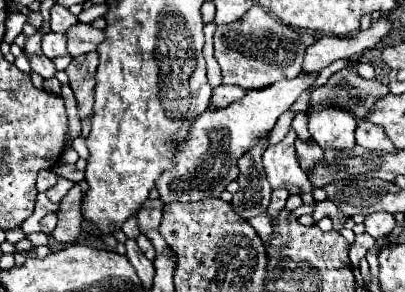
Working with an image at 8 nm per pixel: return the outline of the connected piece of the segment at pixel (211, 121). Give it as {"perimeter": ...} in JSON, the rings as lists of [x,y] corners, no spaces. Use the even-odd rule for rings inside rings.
{"perimeter":[[[317,71],[315,73],[299,73],[295,79],[289,79],[289,81],[285,79],[285,81],[277,81],[273,85],[267,85],[263,89],[249,89],[241,101],[235,101],[225,109],[217,109],[217,111],[207,109],[205,113],[201,113],[193,123],[189,141],[185,145],[181,145],[181,151],[177,153],[177,165],[169,173],[163,173],[163,177],[157,179],[157,189],[161,193],[159,199],[165,201],[165,203],[173,203],[173,201],[193,201],[193,199],[205,199],[205,197],[221,197],[225,187],[231,181],[235,181],[237,175],[239,175],[239,169],[237,169],[239,157],[243,153],[251,151],[257,145],[257,141],[267,131],[273,129],[279,115],[285,113],[297,101],[297,97],[315,83],[317,75],[319,75]]]}

